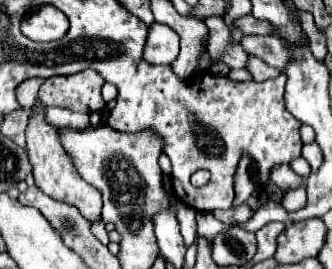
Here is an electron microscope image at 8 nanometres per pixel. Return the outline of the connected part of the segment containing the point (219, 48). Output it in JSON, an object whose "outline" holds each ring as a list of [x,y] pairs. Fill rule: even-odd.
{"outline":[[[218,16],[206,18],[206,26],[210,28],[210,40],[208,40],[210,58],[224,62],[230,68],[244,68],[248,54],[244,52],[240,42],[234,42],[232,26],[228,26],[224,18]]]}

